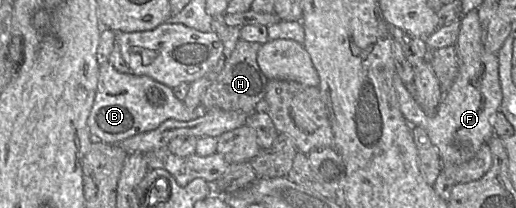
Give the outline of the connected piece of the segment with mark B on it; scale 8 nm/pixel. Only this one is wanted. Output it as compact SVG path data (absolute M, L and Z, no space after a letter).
M107 62L99 68L97 90L87 124L95 140L119 144L127 138L157 128L166 120L193 120L204 115L207 110L201 104L190 109L175 97L172 88L149 76L121 73Z

